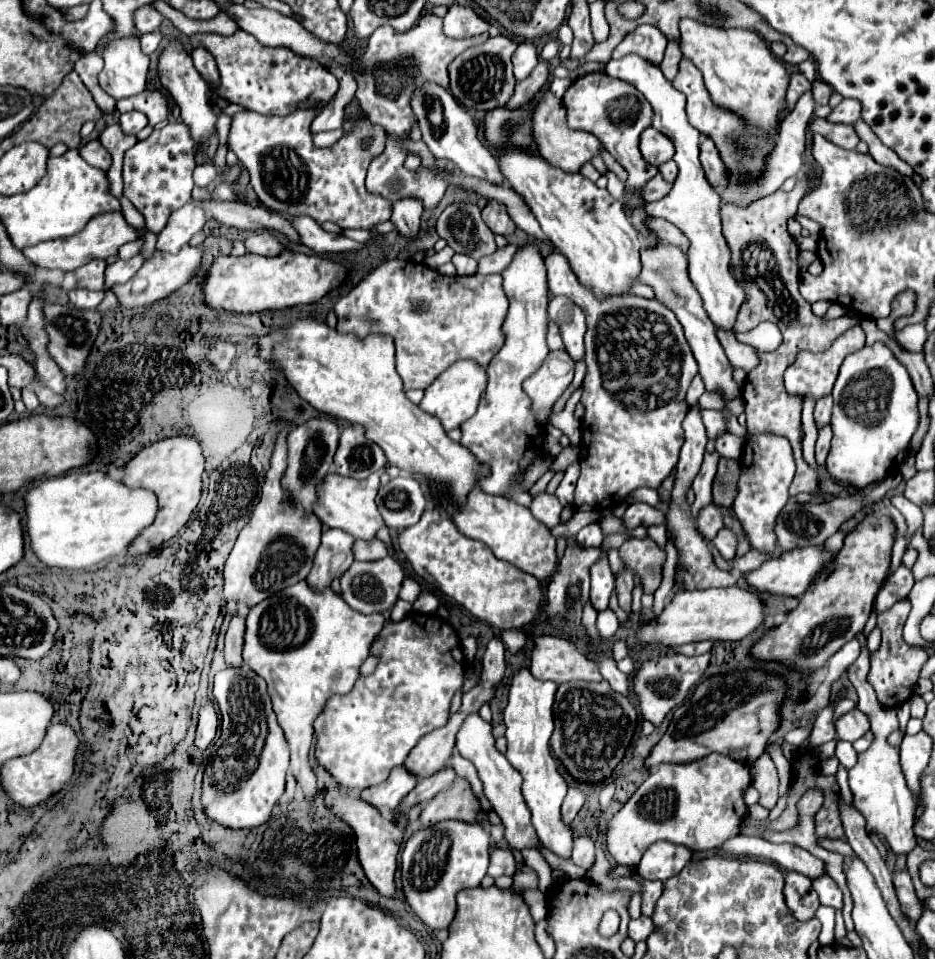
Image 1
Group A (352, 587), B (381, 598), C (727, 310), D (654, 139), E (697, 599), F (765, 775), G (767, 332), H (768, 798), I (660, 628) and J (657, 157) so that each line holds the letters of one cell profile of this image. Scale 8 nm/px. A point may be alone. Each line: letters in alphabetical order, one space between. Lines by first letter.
A B
C
D J
E I
F H
G

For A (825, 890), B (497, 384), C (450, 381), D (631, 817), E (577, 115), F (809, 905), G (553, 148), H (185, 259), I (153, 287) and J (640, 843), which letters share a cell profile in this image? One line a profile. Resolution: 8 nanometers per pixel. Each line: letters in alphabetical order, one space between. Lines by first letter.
A
B
C
D J
E
F
G
H I

